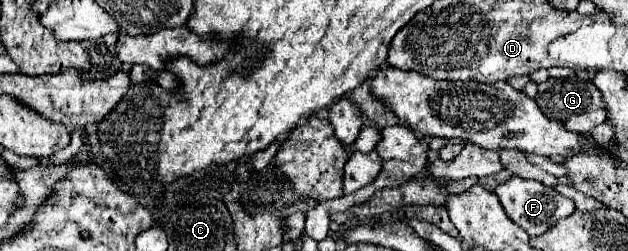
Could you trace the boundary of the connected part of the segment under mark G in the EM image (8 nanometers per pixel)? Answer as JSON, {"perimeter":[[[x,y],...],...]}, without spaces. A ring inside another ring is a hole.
{"perimeter":[[[547,78],[545,82],[539,84],[539,92],[535,96],[537,106],[541,108],[541,112],[545,112],[545,116],[549,116],[551,120],[561,122],[569,132],[589,132],[591,128],[595,128],[597,124],[605,122],[605,102],[601,100],[601,94],[597,92],[595,84],[591,80],[581,80],[581,78]]]}

